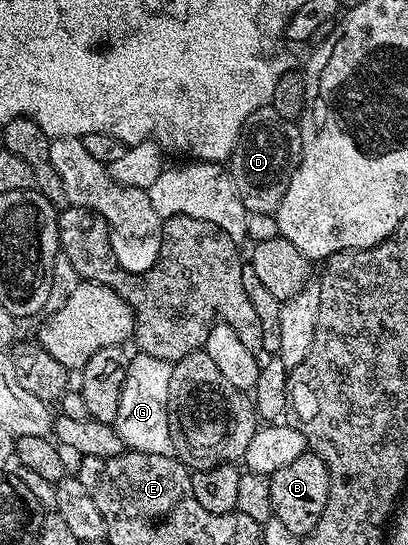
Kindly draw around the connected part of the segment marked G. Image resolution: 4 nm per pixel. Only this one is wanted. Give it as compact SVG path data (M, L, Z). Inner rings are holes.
M138 351L129 356L129 369L119 398L116 429L126 449L143 454L174 455L173 439L169 429L169 391L173 364L161 358L151 358Z

